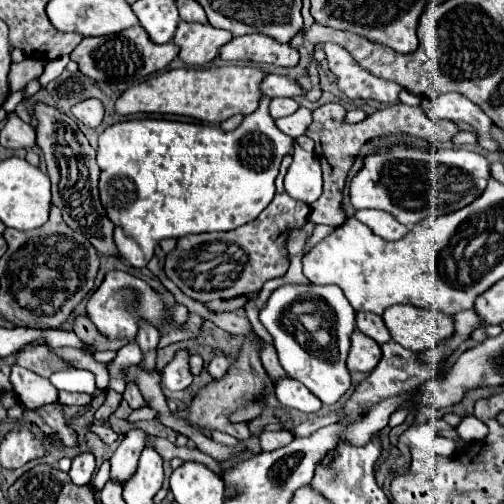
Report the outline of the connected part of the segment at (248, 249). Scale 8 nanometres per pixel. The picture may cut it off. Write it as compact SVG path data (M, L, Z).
M284 156L280 174L275 180L276 192L270 206L250 222L242 226L242 230L232 232L208 232L208 234L192 234L178 240L176 248L166 256L164 270L168 278L190 298L198 302L210 302L214 298L236 298L244 294L258 292L266 280L280 278L286 274L290 262L284 242L280 240L286 232L300 228L306 224L306 216L310 214L308 204L300 200L286 200L284 176L292 162L292 156Z

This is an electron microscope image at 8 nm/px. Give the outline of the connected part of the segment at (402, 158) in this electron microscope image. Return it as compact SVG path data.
M410 146L380 148L378 154L368 156L364 168L350 184L350 200L356 210L378 208L392 214L404 226L414 226L424 218L456 212L472 204L486 190L490 180L490 162L466 148L450 150L420 150Z

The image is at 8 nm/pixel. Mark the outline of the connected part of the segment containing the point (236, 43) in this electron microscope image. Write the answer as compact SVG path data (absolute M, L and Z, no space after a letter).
M246 34L232 38L220 48L220 58L226 62L250 60L256 64L274 64L274 66L296 66L300 56L298 50L290 44L280 44L264 34Z

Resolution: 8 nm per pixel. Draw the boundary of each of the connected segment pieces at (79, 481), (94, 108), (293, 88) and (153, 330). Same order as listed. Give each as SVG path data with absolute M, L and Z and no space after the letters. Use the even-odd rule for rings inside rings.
M90 452L76 456L76 458L72 460L72 468L70 468L70 478L72 478L72 482L74 482L76 486L86 486L86 484L90 484L92 474L94 474L94 468L96 468L96 464L94 464L94 456L92 456Z
M84 100L84 102L78 102L76 106L72 106L72 114L78 122L82 122L84 126L88 128L96 128L100 126L102 122L102 116L104 116L104 108L102 108L102 102L100 100Z
M268 74L264 78L264 82L260 84L260 88L270 98L276 98L276 96L296 98L296 96L302 96L304 94L304 88L296 80L290 80L286 76L276 76L276 74Z
M140 320L140 330L136 334L136 342L144 352L144 362L142 366L146 368L154 368L154 358L156 358L156 346L160 340L160 332L156 326L148 324L146 320Z

